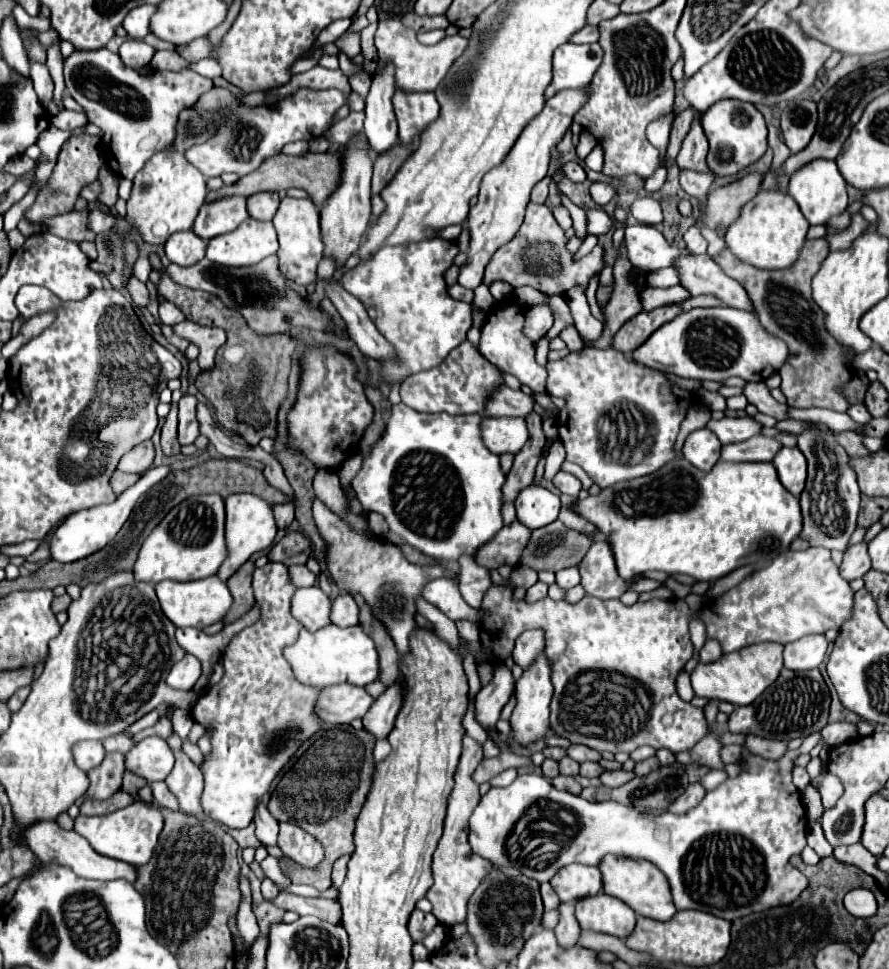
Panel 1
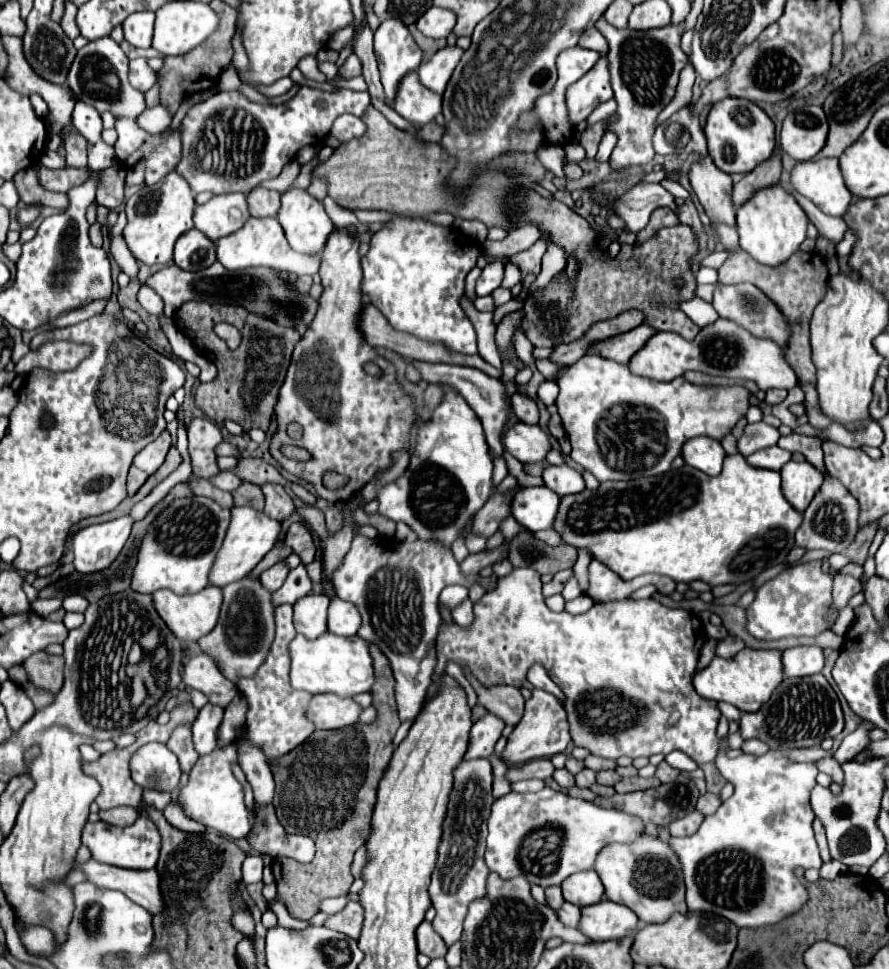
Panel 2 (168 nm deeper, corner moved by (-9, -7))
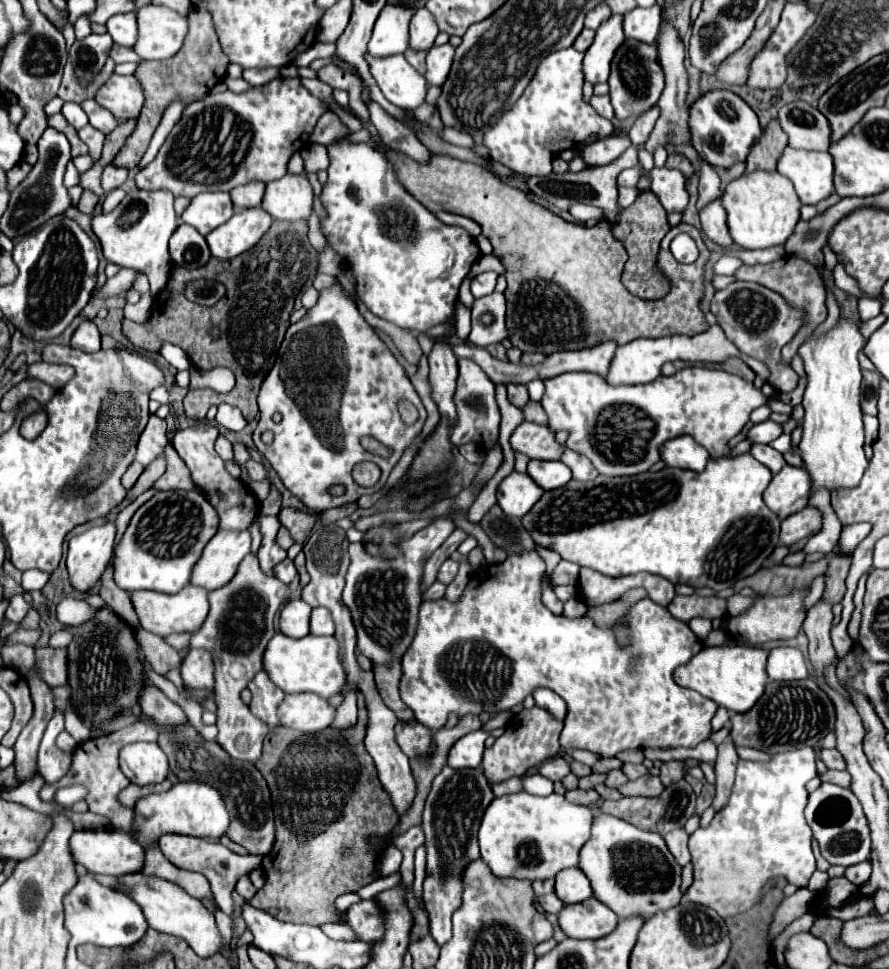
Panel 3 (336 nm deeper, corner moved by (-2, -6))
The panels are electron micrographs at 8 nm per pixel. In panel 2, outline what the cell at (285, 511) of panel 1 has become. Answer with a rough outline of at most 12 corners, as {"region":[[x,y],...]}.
{"region":[[264,483],[264,513],[286,521],[294,513],[294,503],[282,485]]}

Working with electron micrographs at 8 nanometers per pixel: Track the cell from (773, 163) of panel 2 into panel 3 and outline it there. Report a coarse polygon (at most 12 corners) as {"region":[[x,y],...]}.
{"region":[[771,120],[747,156],[747,170],[773,172],[787,136]]}

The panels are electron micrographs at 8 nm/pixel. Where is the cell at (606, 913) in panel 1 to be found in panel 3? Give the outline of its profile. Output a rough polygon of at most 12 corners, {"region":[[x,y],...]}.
{"region":[[597,898],[569,904],[559,926],[569,938],[603,938],[619,916]]}

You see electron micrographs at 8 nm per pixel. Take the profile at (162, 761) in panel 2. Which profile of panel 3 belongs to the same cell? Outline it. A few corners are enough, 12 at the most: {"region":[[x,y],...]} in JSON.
{"region":[[159,744],[121,748],[123,774],[137,786],[163,782],[169,772]]}

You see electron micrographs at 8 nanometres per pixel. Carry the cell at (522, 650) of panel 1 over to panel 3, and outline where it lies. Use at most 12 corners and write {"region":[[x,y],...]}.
{"region":[[549,688],[533,692],[535,704],[549,710],[559,720],[565,718],[567,706]]}

